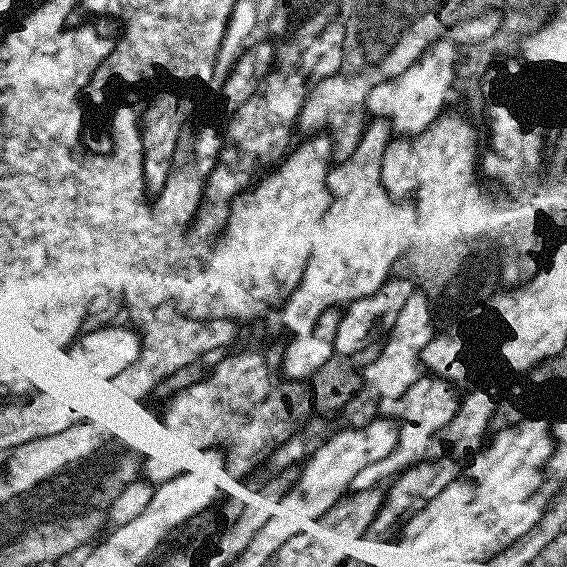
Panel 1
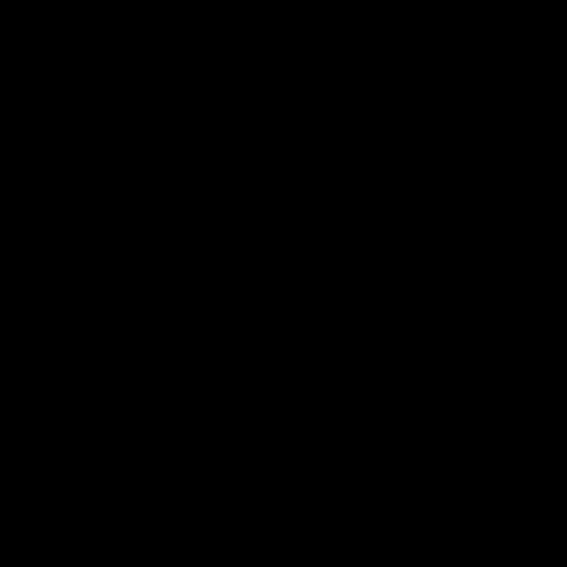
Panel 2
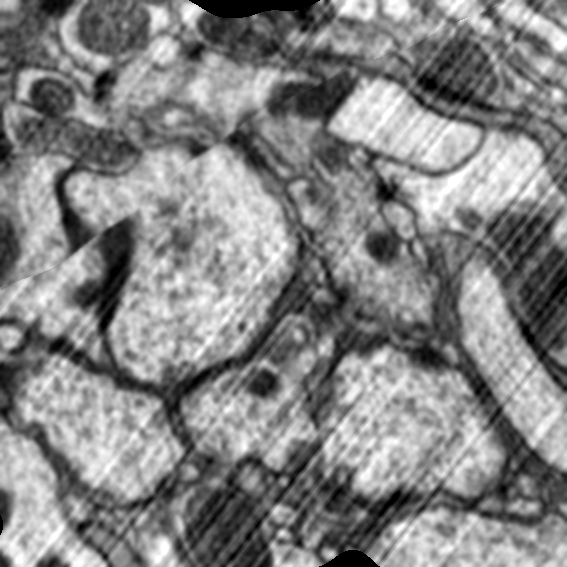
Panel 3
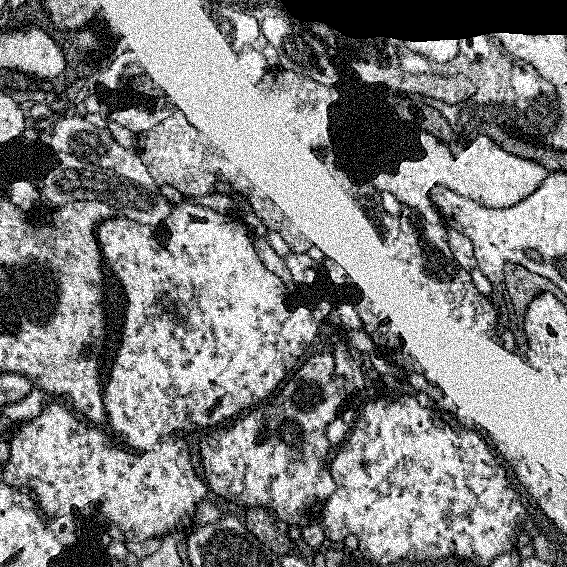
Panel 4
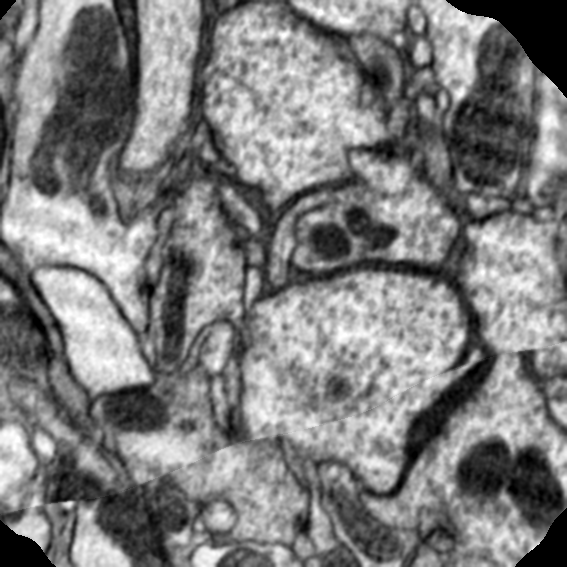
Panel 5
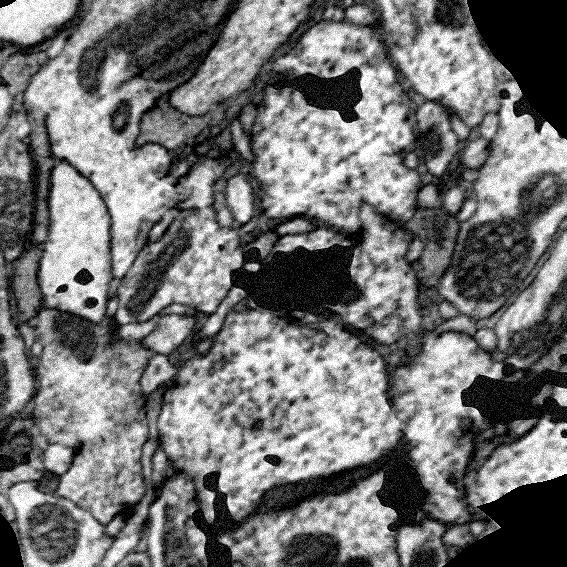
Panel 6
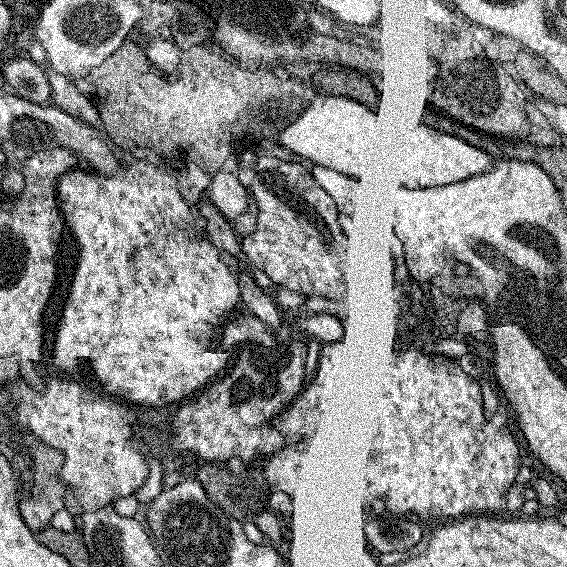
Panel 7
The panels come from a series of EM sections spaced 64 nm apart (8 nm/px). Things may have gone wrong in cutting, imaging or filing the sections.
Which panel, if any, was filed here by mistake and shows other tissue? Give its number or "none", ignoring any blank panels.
1

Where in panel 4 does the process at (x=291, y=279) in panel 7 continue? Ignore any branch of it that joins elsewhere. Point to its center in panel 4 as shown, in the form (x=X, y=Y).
(x=431, y=292)

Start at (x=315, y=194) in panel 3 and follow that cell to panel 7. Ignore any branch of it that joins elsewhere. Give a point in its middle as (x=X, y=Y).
(x=224, y=190)

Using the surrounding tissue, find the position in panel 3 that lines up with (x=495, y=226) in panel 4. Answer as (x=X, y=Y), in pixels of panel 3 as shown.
(x=438, y=193)

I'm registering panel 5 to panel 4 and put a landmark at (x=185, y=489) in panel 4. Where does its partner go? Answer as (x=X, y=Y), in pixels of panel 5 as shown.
(x=483, y=239)

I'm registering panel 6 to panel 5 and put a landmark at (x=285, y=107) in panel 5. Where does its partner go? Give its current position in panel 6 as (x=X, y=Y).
(x=331, y=133)

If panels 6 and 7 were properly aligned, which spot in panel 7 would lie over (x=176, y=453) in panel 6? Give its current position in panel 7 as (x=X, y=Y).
(x=131, y=166)

